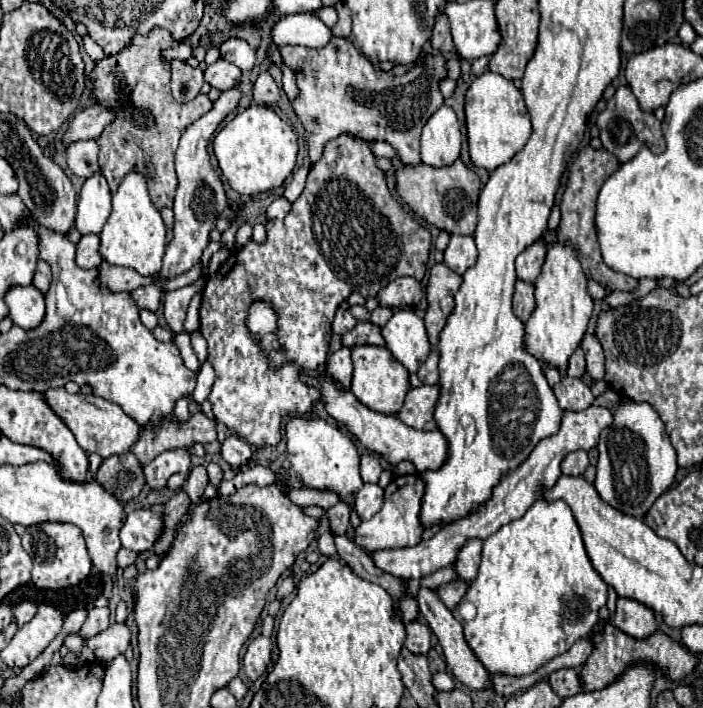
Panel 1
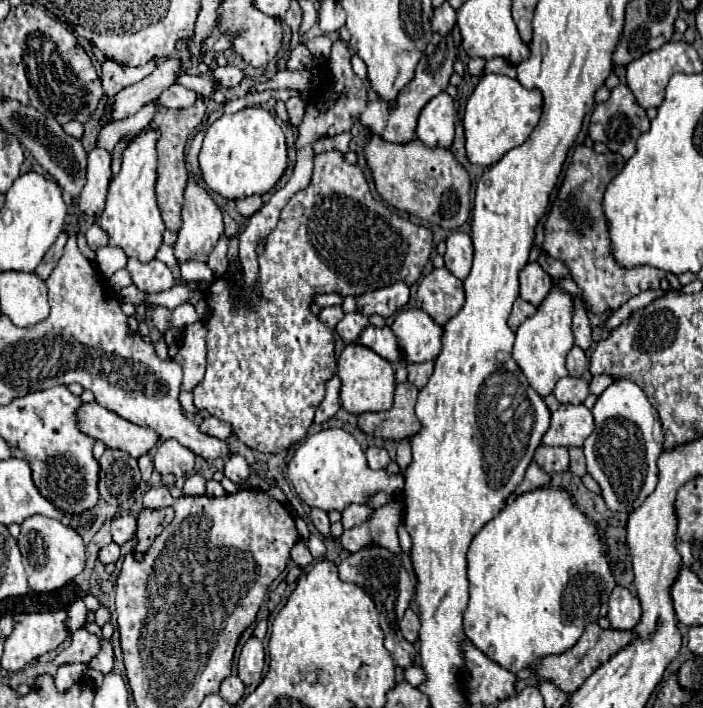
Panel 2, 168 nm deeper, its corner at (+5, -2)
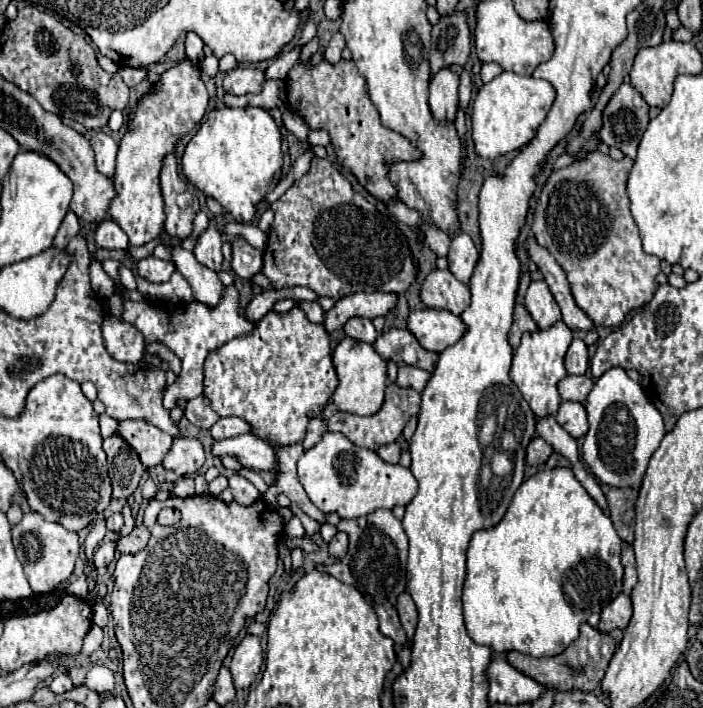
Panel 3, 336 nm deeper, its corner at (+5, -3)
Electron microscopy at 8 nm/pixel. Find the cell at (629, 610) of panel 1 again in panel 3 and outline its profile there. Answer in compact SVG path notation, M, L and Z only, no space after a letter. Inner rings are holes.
M619 594L609 606L603 608L601 612L601 622L599 622L599 630L601 632L609 632L613 628L621 628L625 630L629 620L633 614L633 604L631 598L625 594Z

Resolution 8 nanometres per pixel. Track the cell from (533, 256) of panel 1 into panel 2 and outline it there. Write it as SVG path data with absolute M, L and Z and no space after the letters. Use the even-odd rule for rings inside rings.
M527 263L521 271L521 299L539 307L541 299L551 291L551 277L539 267L539 263Z

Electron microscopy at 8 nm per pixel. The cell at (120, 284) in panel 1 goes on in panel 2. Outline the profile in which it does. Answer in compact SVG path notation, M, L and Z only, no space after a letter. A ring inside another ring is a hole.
M129 259L127 271L131 273L133 283L147 293L159 293L175 285L173 273L159 259L151 259L149 263L141 263L139 259Z

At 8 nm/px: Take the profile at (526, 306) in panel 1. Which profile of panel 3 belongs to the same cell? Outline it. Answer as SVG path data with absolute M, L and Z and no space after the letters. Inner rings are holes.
M517 304L515 306L515 320L513 320L513 326L511 326L511 332L509 332L509 342L511 342L513 350L519 346L523 332L535 332L535 330L537 330L537 324L531 318L531 314L525 310L523 304Z

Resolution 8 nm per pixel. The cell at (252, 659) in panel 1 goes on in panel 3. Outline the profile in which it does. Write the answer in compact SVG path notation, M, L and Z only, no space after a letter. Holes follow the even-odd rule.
M245 636L243 642L237 646L233 660L231 660L231 674L237 690L249 688L257 674L261 672L263 664L263 650L261 650L260 638L257 636Z

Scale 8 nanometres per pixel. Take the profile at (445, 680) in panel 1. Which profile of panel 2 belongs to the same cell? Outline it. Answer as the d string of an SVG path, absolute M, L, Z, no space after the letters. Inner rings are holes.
M413 663L411 667L405 669L405 679L407 679L413 687L417 687L417 685L421 685L421 683L425 681L425 673L423 673L423 669L421 669L417 663Z

